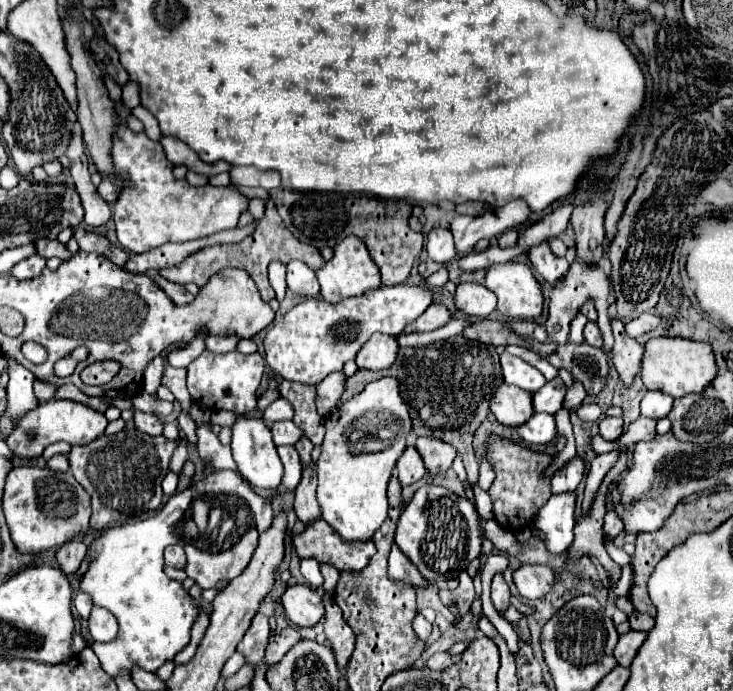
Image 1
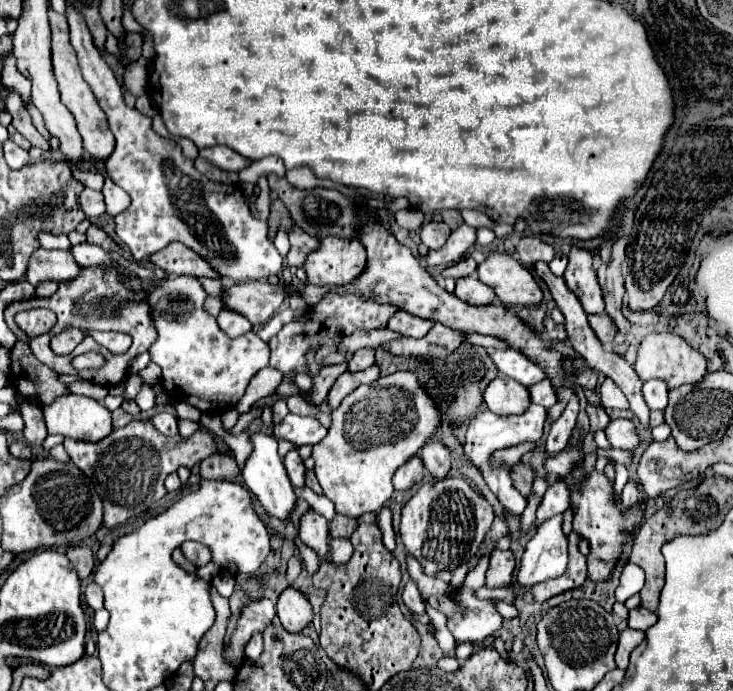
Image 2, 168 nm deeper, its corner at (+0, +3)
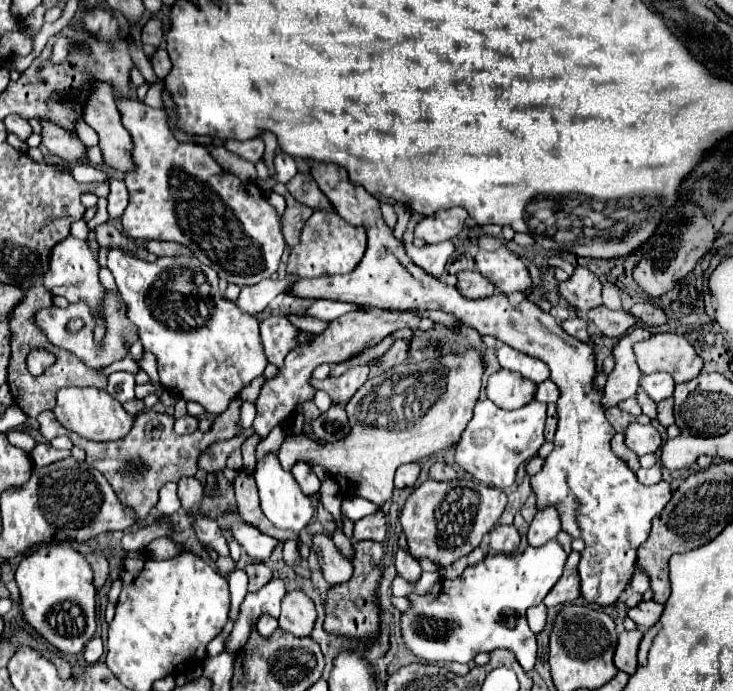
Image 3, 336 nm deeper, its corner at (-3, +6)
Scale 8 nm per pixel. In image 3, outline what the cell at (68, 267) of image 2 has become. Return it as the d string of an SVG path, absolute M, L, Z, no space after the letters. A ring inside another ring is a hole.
M67 237L63 241L59 241L55 245L55 249L51 251L51 265L49 265L49 273L47 277L43 277L43 285L47 289L51 289L51 293L65 297L69 303L75 301L85 301L87 305L91 305L91 315L95 319L95 339L103 339L105 337L105 319L101 315L101 305L105 299L105 287L99 281L99 263L95 259L95 253L89 249L87 241L75 239L75 237Z

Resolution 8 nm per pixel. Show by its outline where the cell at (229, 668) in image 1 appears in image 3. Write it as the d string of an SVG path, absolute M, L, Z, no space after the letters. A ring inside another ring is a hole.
M267 613L261 615L259 621L257 621L257 629L259 629L259 633L263 633L263 637L271 635L277 627L279 627L279 625L277 625L277 619L271 617L271 615L267 615Z

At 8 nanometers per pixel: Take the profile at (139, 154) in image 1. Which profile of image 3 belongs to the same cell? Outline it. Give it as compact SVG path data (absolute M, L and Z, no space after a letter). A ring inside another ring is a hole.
M115 101L123 125L133 137L133 157L137 163L137 171L125 175L125 185L129 189L129 205L121 217L125 233L137 241L177 241L203 261L203 265L211 265L211 269L227 283L255 285L261 279L271 277L281 261L285 239L281 233L281 219L261 189L253 181L241 181L233 173L223 171L203 145L177 141L167 125L165 109L153 109L139 101Z

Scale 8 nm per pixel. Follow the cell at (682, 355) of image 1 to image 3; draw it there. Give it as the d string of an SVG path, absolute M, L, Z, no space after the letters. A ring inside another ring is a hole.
M657 333L639 341L635 345L635 355L643 373L665 371L671 373L675 383L695 379L703 369L703 361L693 345L677 333Z

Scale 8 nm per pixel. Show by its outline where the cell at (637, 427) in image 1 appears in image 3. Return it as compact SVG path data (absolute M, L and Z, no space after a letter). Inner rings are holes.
M665 399L661 403L657 403L657 411L659 411L659 417L657 421L665 427L669 427L673 423L673 399Z

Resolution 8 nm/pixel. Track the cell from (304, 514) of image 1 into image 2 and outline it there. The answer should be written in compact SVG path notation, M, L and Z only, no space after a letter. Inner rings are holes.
M310 508L300 518L298 538L306 546L316 550L316 554L322 558L328 552L328 520L320 512Z

